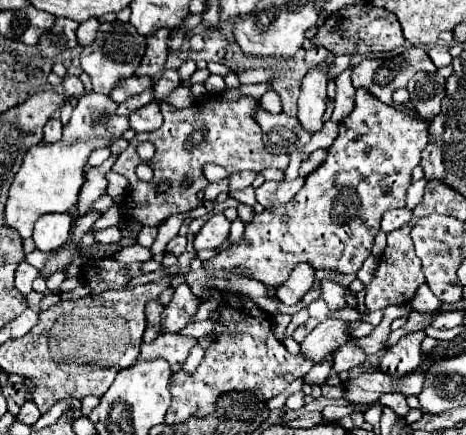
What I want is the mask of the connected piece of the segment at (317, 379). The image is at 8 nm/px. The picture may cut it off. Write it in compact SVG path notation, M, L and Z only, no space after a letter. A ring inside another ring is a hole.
M329 353L323 361L319 361L319 363L305 375L305 381L307 381L309 385L325 385L327 377L329 377L329 371L333 371L331 357L333 357L333 353Z

